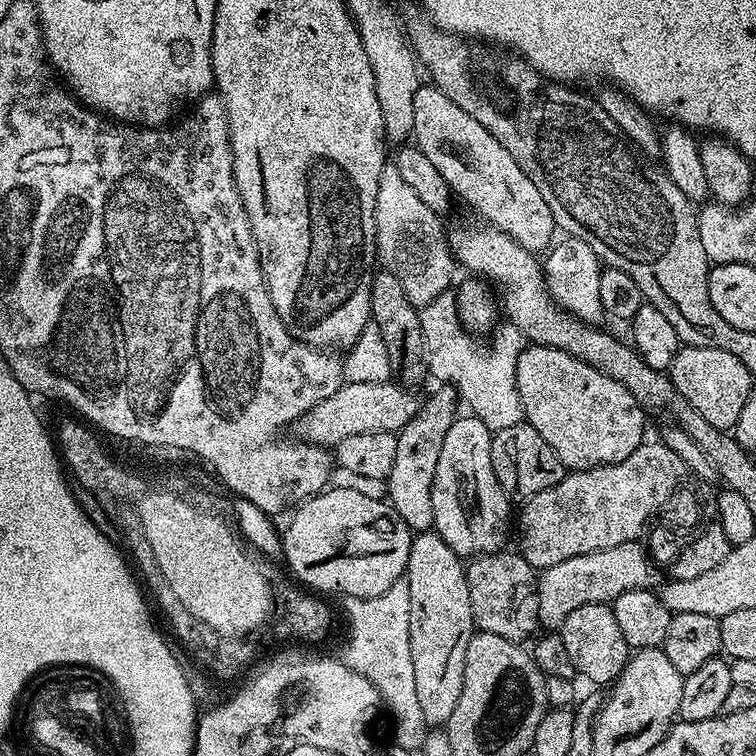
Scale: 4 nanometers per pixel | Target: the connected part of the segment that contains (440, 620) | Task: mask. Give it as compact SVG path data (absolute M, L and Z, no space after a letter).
M434 530L417 532L410 546L406 579L410 586L411 658L415 684L462 684L466 648L476 633L465 563L455 548Z

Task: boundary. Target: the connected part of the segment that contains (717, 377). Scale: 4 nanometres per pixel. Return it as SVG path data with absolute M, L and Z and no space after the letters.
M681 347L677 352L670 375L678 394L710 422L710 426L718 426L725 430L735 429L738 414L742 414L742 406L746 406L746 398L754 391L754 378L734 358L734 354L726 354L721 348L689 348Z

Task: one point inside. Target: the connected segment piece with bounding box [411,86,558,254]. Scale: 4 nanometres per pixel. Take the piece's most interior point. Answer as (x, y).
(477, 167)

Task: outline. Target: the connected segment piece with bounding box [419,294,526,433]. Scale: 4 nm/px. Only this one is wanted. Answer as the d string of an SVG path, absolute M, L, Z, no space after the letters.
M455 295L440 296L425 308L419 309L419 313L428 376L455 388L457 397L463 403L464 400L468 403L467 411L492 429L493 433L521 423L524 420L524 407L516 385L516 363L526 341L518 326L501 323L491 333L492 348L480 350L476 344L477 337L466 332L460 324Z

